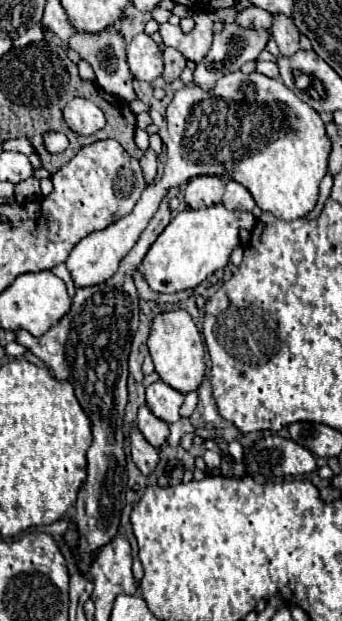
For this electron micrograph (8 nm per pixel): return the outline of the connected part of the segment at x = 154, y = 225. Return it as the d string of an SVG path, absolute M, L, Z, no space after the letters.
M171 187L163 197L157 213L151 217L147 229L141 233L137 245L121 261L119 271L105 283L95 287L77 289L71 309L63 315L45 335L33 337L31 333L17 331L17 343L25 345L51 369L57 381L69 381L75 389L75 397L91 419L93 443L87 449L87 477L77 491L75 519L79 525L79 549L81 549L81 569L85 569L95 551L109 543L117 529L121 509L125 505L127 491L127 459L125 459L125 437L123 437L123 415L127 405L127 357L131 349L131 339L137 331L139 299L133 283L133 269L139 269L149 245L167 227L171 219L169 201L177 197L181 187Z

